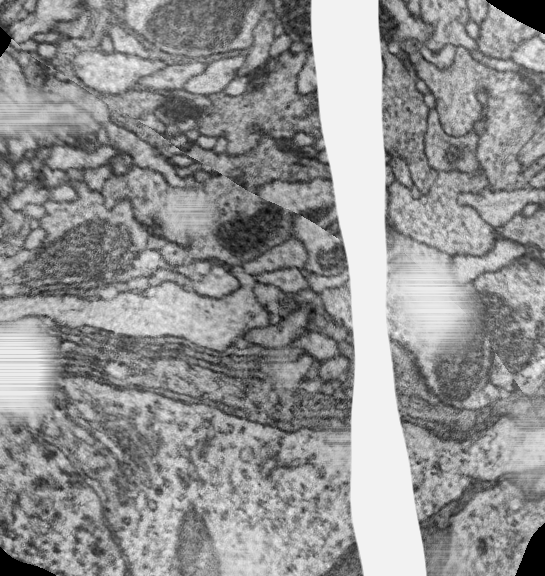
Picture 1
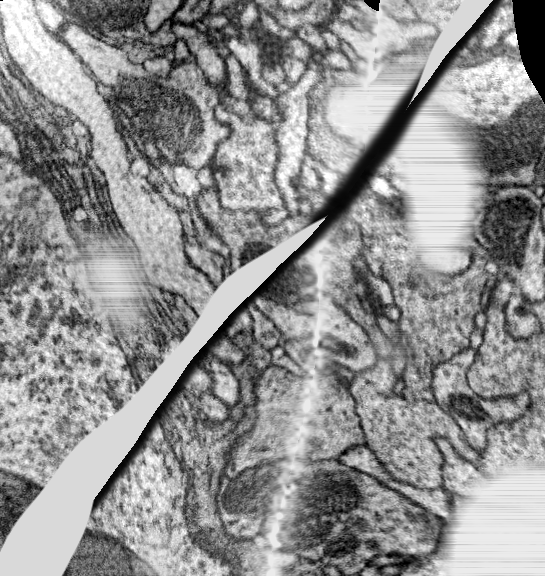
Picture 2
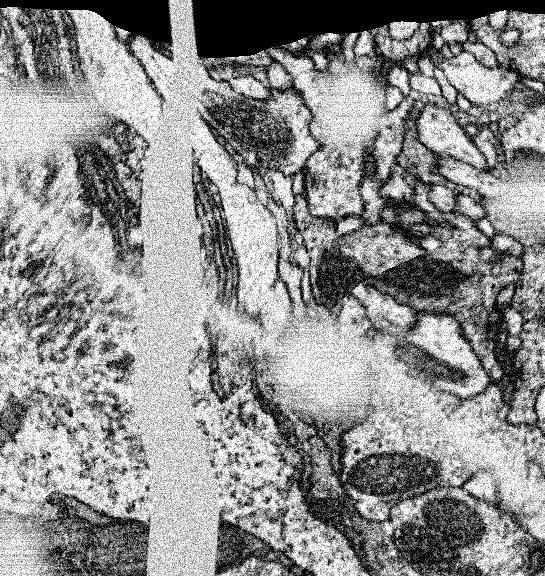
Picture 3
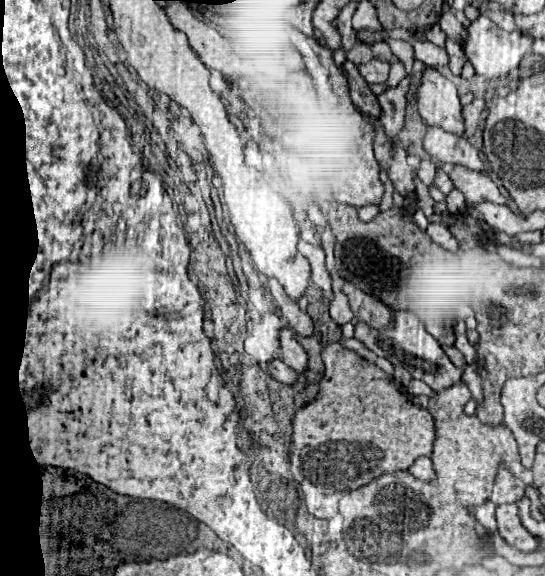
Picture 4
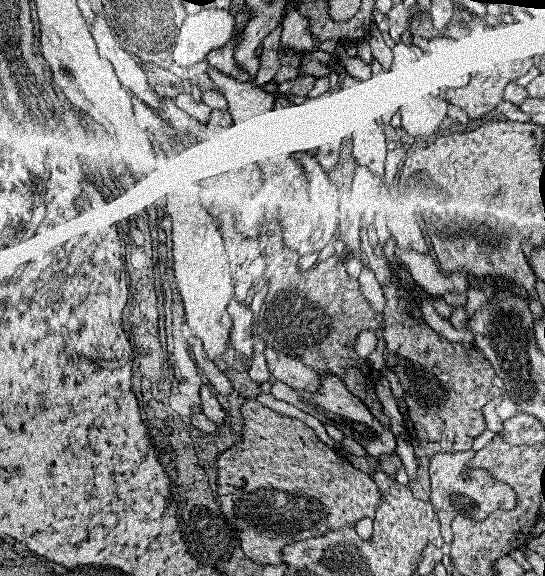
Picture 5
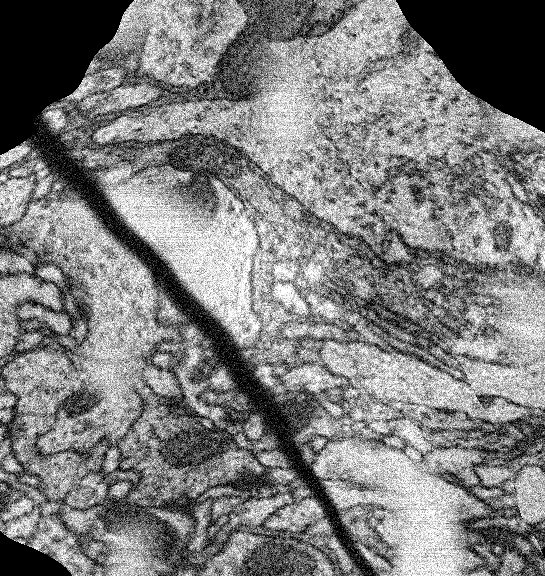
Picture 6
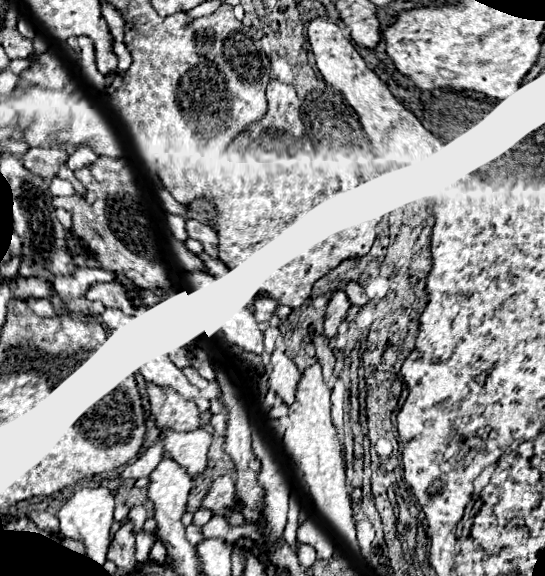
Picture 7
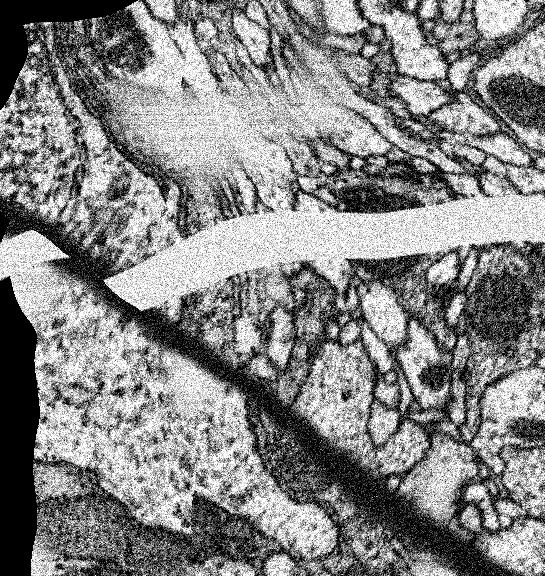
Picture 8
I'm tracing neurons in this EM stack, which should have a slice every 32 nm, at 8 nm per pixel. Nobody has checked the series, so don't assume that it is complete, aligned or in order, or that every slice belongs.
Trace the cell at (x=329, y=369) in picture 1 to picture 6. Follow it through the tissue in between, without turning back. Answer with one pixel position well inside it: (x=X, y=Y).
(x=287, y=271)

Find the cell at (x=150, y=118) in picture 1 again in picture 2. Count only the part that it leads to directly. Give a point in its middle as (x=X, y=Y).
(x=328, y=175)

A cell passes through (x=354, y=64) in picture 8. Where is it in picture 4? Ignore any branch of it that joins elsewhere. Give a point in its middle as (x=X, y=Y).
(x=394, y=100)

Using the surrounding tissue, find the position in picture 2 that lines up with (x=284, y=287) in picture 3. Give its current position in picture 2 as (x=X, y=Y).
(x=198, y=270)

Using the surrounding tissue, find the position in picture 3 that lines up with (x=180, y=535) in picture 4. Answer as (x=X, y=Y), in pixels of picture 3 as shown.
(x=228, y=550)

